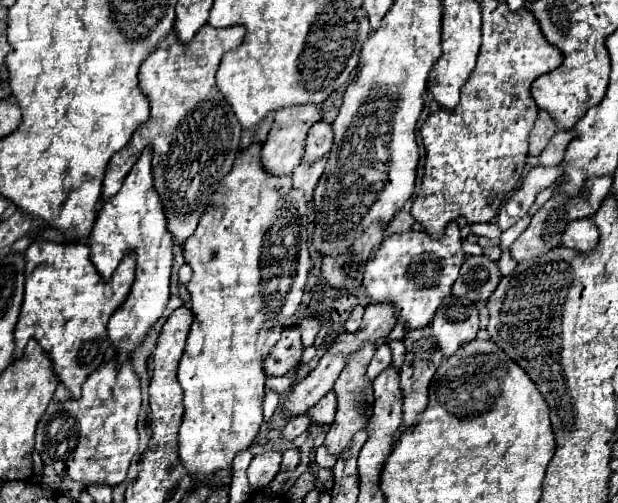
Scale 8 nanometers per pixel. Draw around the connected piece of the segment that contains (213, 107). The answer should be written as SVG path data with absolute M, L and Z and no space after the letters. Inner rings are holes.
M208 24L206 28L200 28L200 32L192 38L192 44L180 44L172 32L160 42L160 48L156 54L150 54L144 64L140 66L138 74L138 84L140 90L148 96L150 102L150 120L144 122L132 136L132 140L112 156L108 162L104 180L102 180L102 200L110 200L122 186L124 176L130 172L130 168L136 164L144 148L152 148L152 176L154 176L154 188L158 190L166 214L166 224L168 232L172 238L182 244L186 238L190 238L198 226L198 220L202 218L204 210L208 208L208 202L216 194L220 180L230 172L236 154L238 154L238 144L240 144L240 124L236 124L236 116L232 116L232 110L228 104L224 104L224 98L220 92L216 92L216 82L214 74L216 68L220 66L222 56L228 50L236 50L244 40L244 28L222 28L222 30L212 30Z

